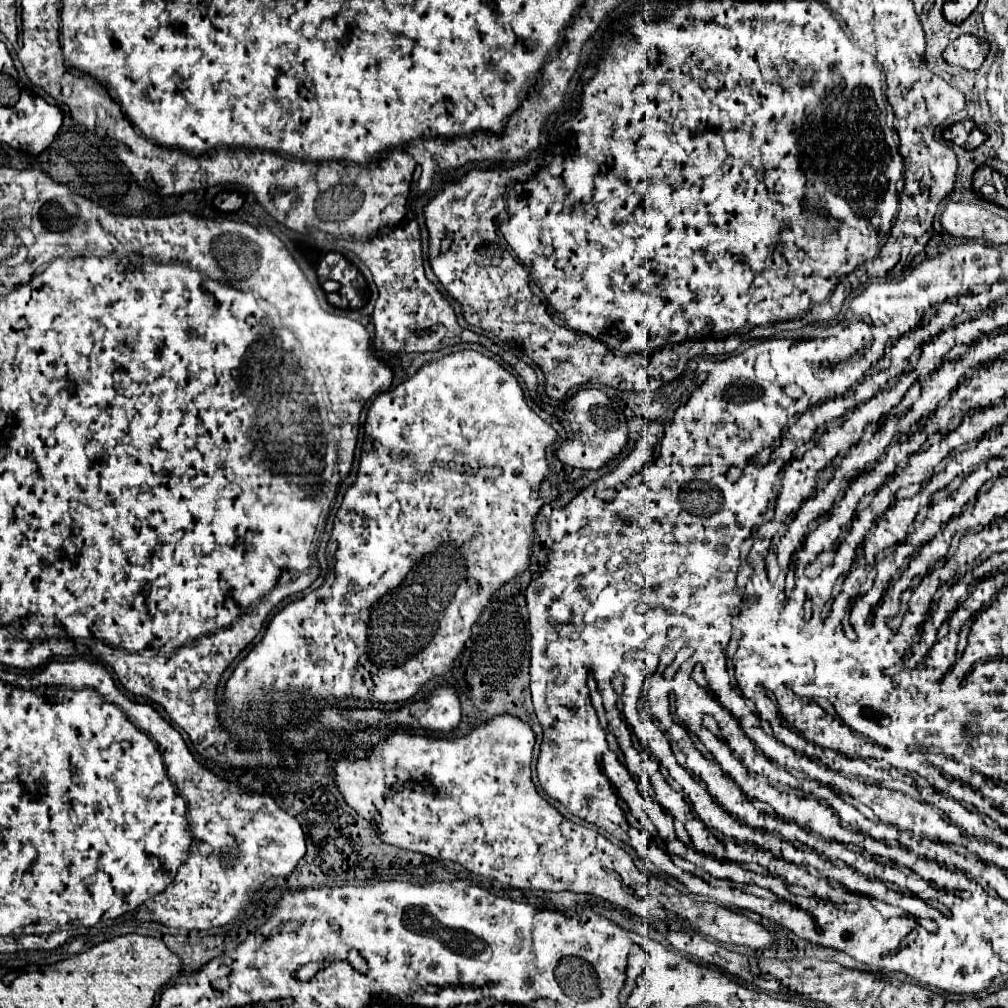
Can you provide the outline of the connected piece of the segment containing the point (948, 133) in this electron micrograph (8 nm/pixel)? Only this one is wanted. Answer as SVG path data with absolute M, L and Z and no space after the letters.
M966 119L946 128L943 131L943 138L961 147L966 147L968 136L974 127L975 123L973 120Z

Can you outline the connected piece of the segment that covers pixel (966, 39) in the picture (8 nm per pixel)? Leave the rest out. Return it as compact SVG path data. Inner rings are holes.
M961 35L945 49L943 57L951 65L961 65L965 69L977 71L989 53L989 41L975 35Z

